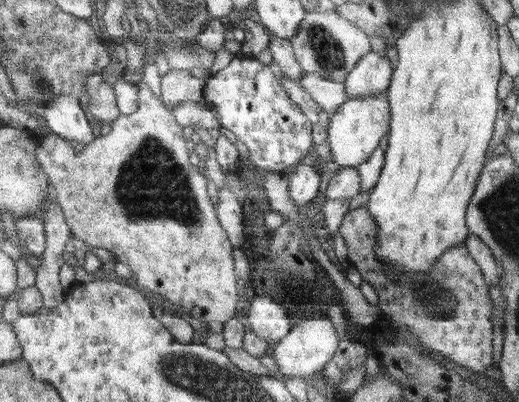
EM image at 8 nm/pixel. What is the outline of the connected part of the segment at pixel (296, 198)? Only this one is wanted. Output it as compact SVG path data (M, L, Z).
M305 160L300 163L287 176L290 197L296 206L302 208L316 199L322 185L322 173L312 161Z

